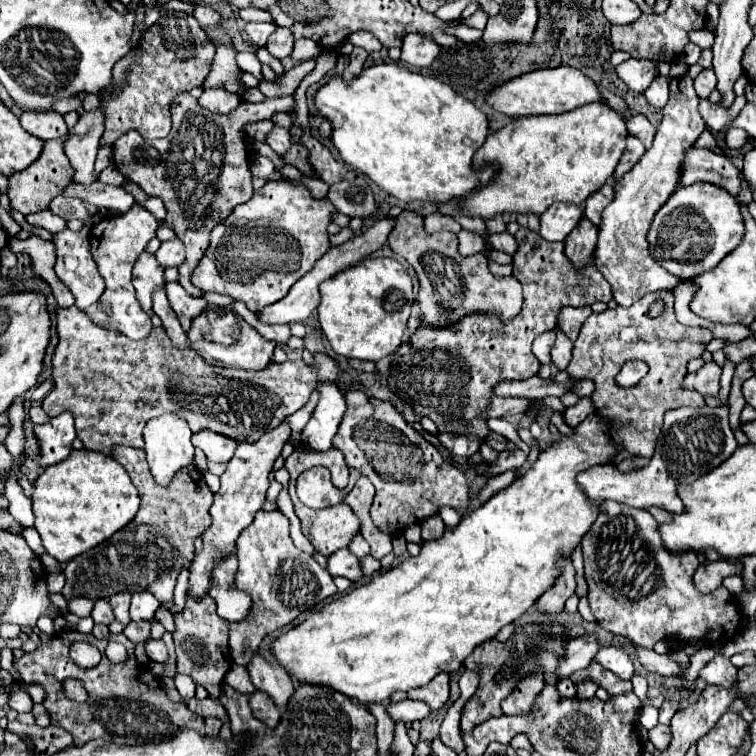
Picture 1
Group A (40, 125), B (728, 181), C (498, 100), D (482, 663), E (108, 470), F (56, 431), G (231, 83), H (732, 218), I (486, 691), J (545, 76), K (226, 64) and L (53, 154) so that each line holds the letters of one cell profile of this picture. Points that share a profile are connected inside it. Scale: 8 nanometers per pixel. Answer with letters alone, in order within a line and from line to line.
A
B
C J
D I
E
F
G K
H
L

